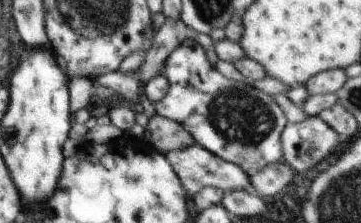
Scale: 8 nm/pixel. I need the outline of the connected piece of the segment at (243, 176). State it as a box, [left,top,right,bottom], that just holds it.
[166,143,254,196]

